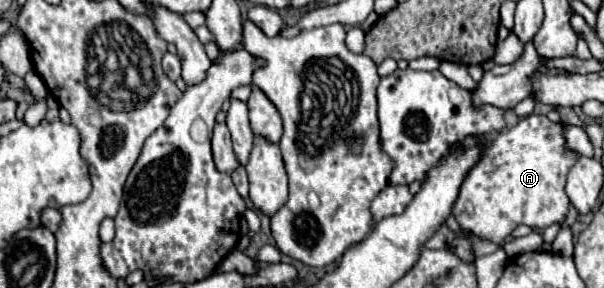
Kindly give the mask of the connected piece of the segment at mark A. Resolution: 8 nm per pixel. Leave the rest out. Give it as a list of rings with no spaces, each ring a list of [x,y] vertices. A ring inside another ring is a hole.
[[[527,116],[519,120],[517,126],[511,130],[501,132],[487,142],[485,156],[475,164],[475,168],[467,174],[459,198],[453,206],[453,216],[459,222],[461,230],[473,232],[479,238],[485,238],[495,244],[503,244],[505,238],[513,232],[517,224],[529,224],[531,228],[543,230],[551,224],[563,224],[569,212],[569,198],[565,196],[565,176],[569,168],[575,164],[579,158],[573,152],[567,152],[563,148],[565,140],[561,134],[563,126],[551,122],[547,116]]]

